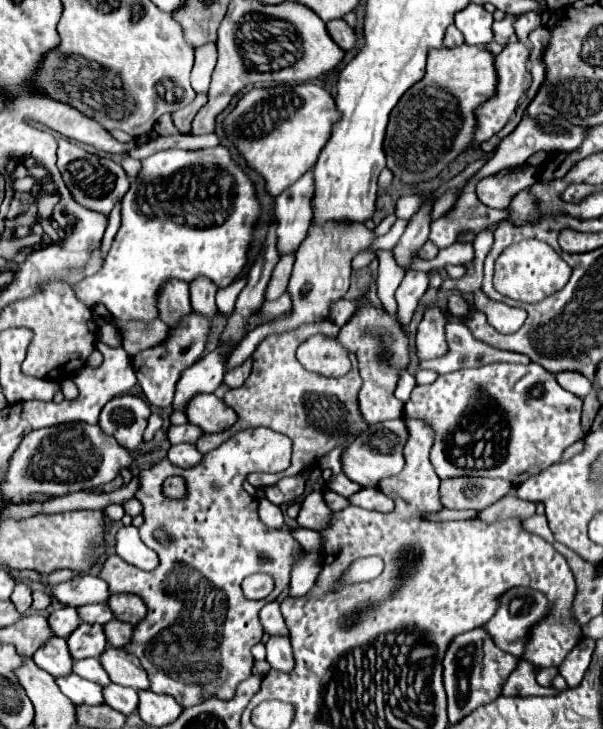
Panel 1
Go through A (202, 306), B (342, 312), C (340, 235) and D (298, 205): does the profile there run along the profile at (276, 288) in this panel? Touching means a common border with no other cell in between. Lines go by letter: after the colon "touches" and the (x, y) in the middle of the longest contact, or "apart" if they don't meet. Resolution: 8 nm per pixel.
A: apart
B: apart
C: touches (290, 274)
D: touches (286, 255)

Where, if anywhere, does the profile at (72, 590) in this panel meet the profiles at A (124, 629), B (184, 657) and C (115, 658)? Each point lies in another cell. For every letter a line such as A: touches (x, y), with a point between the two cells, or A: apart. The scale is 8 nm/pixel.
A: apart
B: touches (105, 583)
C: apart

